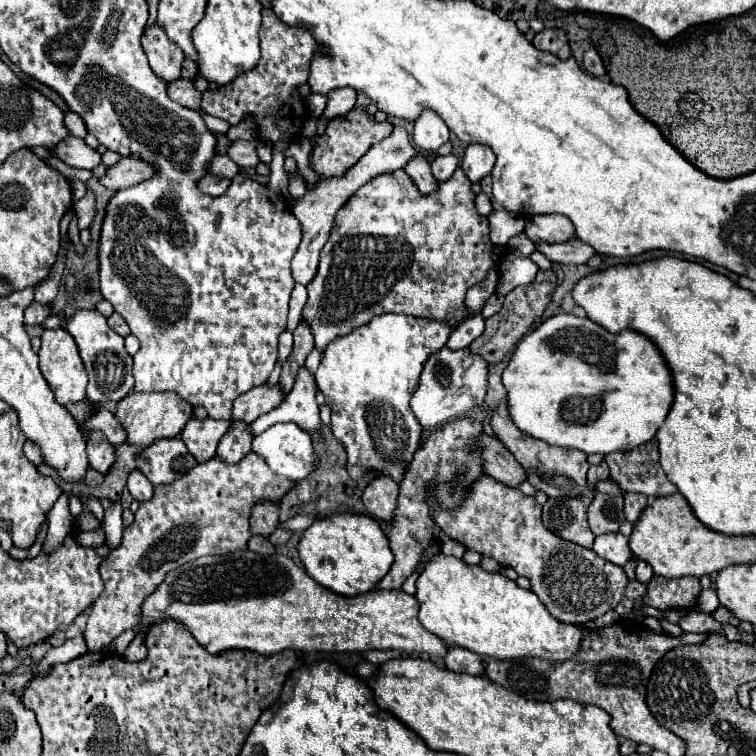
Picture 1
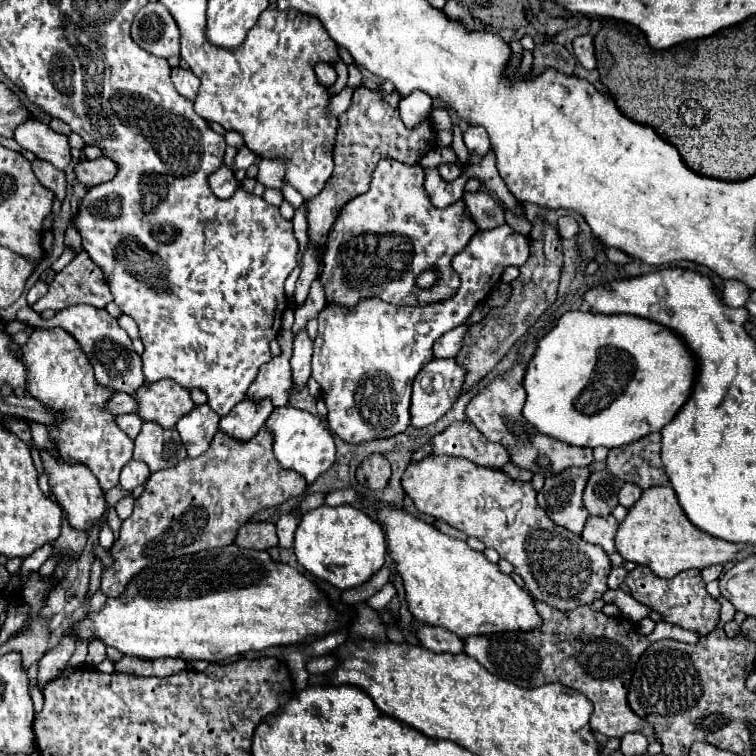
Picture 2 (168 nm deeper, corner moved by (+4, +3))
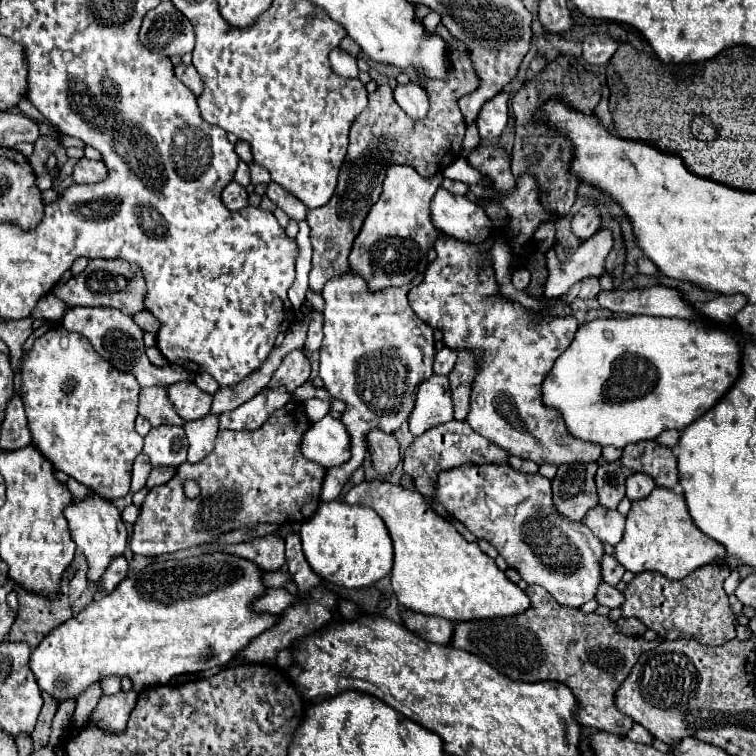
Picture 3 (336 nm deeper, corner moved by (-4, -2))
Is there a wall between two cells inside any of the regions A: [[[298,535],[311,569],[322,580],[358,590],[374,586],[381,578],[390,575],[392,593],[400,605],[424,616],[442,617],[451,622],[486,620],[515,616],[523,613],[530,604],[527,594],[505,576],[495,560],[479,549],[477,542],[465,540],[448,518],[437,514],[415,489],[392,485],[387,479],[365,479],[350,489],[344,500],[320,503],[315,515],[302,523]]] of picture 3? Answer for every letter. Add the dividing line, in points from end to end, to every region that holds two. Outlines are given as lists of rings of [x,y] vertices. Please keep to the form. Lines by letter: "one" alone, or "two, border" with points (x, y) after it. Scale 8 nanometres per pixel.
A: two, border (343, 500), (352, 505), (369, 507), (382, 521), (393, 549), (390, 574)

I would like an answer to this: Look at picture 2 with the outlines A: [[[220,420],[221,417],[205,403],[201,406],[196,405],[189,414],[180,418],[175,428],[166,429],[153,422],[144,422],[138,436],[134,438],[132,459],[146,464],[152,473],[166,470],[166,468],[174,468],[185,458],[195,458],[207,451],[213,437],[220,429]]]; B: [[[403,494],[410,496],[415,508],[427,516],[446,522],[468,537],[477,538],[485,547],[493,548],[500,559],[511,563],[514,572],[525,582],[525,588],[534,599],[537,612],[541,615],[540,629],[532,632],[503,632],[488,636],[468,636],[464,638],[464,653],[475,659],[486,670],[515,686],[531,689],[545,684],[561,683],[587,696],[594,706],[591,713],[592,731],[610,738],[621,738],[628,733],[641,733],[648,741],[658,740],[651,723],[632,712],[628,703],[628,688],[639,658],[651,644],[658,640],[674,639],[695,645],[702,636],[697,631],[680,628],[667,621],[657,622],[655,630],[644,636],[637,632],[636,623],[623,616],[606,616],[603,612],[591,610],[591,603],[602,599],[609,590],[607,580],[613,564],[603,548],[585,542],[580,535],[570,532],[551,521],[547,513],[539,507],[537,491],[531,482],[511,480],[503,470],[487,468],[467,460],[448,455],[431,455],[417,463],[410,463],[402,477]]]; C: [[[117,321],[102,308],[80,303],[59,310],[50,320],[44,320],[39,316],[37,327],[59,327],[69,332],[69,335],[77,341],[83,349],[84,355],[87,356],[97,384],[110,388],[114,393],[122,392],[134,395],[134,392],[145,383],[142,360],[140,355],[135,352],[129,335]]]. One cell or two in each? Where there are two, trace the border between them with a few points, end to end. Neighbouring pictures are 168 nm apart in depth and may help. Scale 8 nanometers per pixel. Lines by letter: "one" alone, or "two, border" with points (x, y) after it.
A: two, border (175, 427), (181, 442), (188, 456)
B: two, border (534, 601), (544, 601), (562, 611), (568, 611), (580, 605), (589, 605)
C: one

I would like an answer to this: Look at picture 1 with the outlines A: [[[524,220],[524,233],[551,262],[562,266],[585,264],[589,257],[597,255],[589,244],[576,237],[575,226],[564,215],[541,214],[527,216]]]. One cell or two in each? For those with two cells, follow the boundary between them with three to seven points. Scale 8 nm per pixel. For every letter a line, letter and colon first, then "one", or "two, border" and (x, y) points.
A: two, border (575, 236), (560, 243), (546, 242), (544, 240), (537, 240), (535, 242)

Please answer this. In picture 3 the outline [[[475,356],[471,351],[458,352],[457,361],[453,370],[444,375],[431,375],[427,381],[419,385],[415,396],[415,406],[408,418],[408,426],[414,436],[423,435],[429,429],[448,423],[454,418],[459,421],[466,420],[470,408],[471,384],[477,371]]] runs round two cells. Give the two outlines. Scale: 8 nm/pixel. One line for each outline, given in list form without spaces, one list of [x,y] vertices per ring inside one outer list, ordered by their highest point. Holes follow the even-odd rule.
[[[471,351],[458,352],[453,370],[448,374],[453,417],[466,420],[470,408],[471,384],[477,371],[475,356]]]
[[[431,375],[419,385],[415,406],[408,418],[408,426],[414,436],[423,435],[429,429],[452,421],[453,404],[448,376]]]

